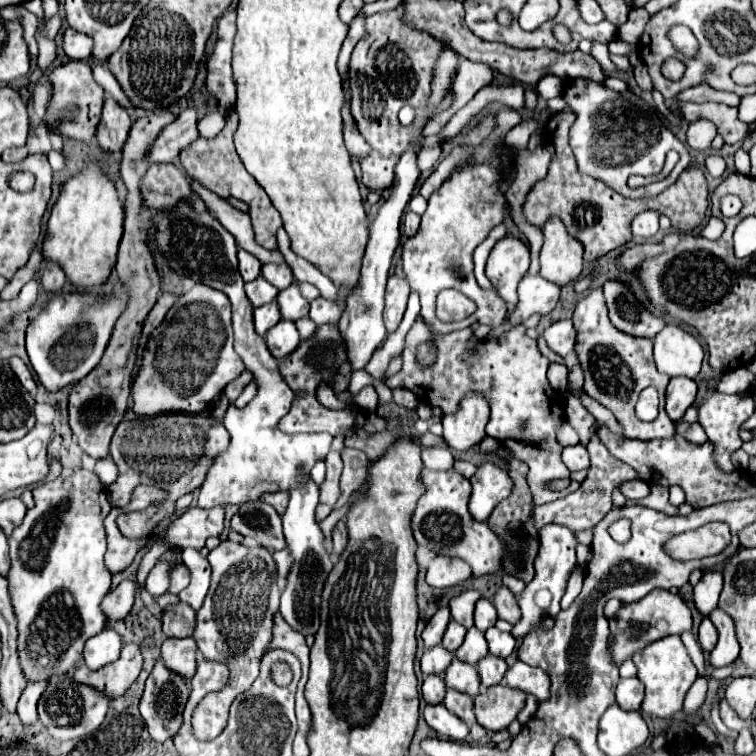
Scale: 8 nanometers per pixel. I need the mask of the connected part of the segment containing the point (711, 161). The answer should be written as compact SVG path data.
M710 155L706 158L706 168L710 172L712 178L722 178L722 174L726 172L726 162L719 155Z

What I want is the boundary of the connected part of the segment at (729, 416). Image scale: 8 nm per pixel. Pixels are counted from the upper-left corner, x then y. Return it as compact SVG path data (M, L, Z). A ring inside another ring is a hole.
M712 392L710 398L698 408L698 422L704 426L708 440L714 444L712 456L714 462L718 464L718 470L724 474L734 472L734 464L730 462L730 452L742 446L742 440L738 436L742 424L752 416L752 396L750 394L722 394L722 392Z

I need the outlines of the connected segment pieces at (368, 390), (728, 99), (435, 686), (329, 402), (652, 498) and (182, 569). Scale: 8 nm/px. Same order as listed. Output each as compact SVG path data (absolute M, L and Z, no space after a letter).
M366 386L353 397L354 404L370 412L376 412L378 408L378 395L373 386Z
M700 84L700 86L692 86L684 92L680 92L676 96L676 100L694 100L694 102L724 102L730 106L738 106L740 104L740 96L736 96L734 92L726 92L726 90L716 90L710 88L708 84Z
M428 676L422 684L422 696L426 700L426 704L442 704L446 694L446 686L444 686L444 678L442 676Z
M320 382L320 384L318 384L318 388L316 388L316 398L318 398L318 402L320 402L322 406L326 406L326 408L330 408L330 410L344 410L344 408L348 408L348 404L340 402L340 400L334 396L334 392L332 392L332 388L330 388L328 382Z
M652 486L652 492L650 496L642 498L642 500L636 500L636 504L640 506L646 506L646 508L652 508L652 510L658 510L658 512L664 512L664 514L690 514L694 508L690 504L680 504L680 506L672 506L668 502L668 488L666 486Z
M182 564L176 570L172 570L172 578L170 578L170 590L172 594L178 594L180 590L184 590L190 584L190 572L188 568Z

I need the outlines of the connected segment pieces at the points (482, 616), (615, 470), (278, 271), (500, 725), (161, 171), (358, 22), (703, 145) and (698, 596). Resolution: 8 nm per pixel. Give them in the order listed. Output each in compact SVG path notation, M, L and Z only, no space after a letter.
M480 598L476 604L476 612L474 612L474 622L476 622L474 626L478 630L486 632L490 626L494 626L496 620L498 620L498 616L496 616L496 608L492 606L492 602L486 598Z
M596 434L592 436L592 440L588 444L588 454L590 454L590 470L588 470L586 480L580 484L580 488L576 492L568 494L566 498L532 508L532 518L534 518L534 524L538 530L546 524L560 524L574 532L596 526L612 510L612 490L618 488L622 484L622 480L638 478L638 474L628 464L620 462L618 458L610 456L610 452L606 452L606 446L602 446L602 442L598 440Z
M266 264L262 266L262 276L278 290L284 290L294 282L294 276L288 264Z
M498 684L476 696L474 714L480 726L484 726L490 732L498 732L508 728L516 720L524 704L526 692Z
M150 164L140 182L140 192L144 206L170 210L178 202L180 192L190 192L190 184L186 172L174 164Z
M356 16L356 20L350 24L350 30L348 30L348 36L342 44L342 50L340 50L340 58L338 58L338 70L342 72L342 78L346 78L346 72L348 72L348 62L350 62L350 54L356 46L356 42L366 34L366 16Z
M699 119L689 124L686 132L686 143L690 148L702 152L708 148L708 144L712 142L714 136L716 136L716 126L704 119Z
M716 570L704 572L702 580L694 586L694 606L702 616L710 616L710 612L718 606L720 592L722 592L722 574Z

